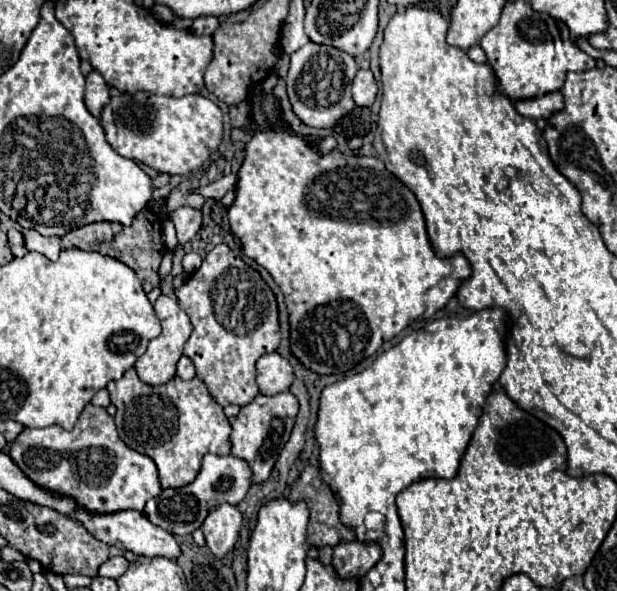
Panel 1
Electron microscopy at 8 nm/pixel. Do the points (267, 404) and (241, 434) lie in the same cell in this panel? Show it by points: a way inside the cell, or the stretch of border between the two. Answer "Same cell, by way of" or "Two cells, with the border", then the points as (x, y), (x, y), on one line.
Same cell, by way of (245, 433)

